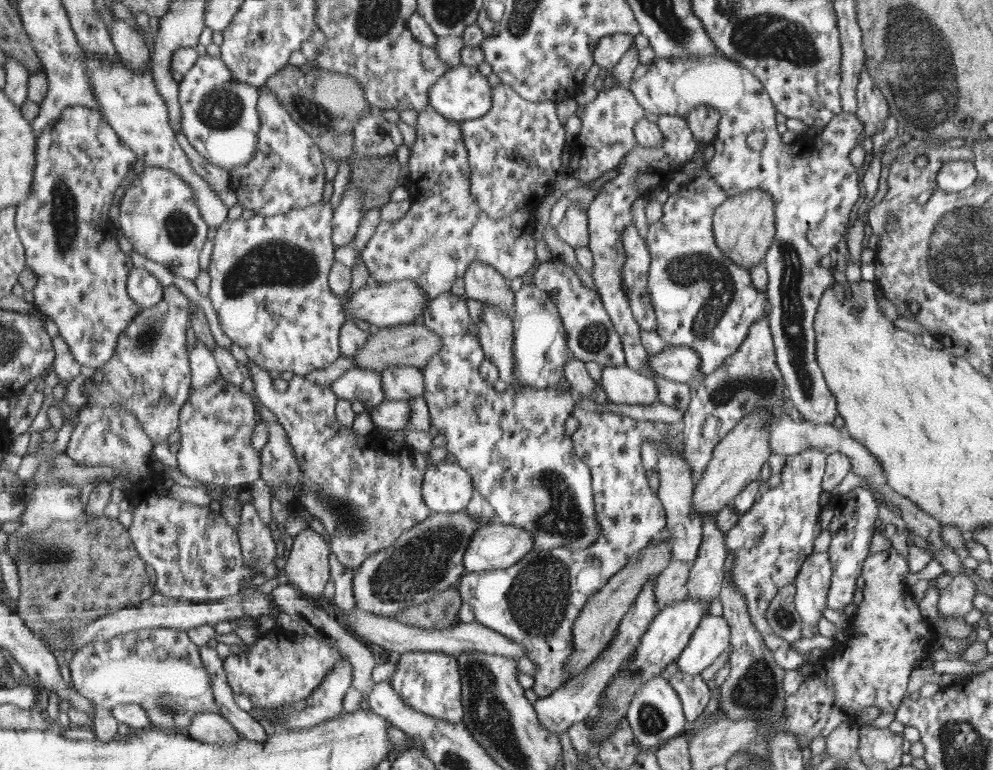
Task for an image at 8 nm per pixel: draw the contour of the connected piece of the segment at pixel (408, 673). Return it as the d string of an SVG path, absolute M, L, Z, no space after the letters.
M411 652L397 655L398 665L389 678L394 692L409 708L430 718L461 724L464 718L460 665L454 655L442 652Z

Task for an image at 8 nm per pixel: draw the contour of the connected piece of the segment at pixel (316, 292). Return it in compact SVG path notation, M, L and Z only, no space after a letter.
M320 200L316 204L310 204L306 208L292 208L284 214L276 214L272 217L260 217L255 215L253 218L245 220L243 217L238 220L230 220L224 222L218 230L215 236L213 250L210 258L209 276L211 277L210 291L208 296L211 298L211 303L216 310L216 314L219 320L219 324L226 333L226 336L232 340L234 344L238 344L240 348L244 349L250 361L254 361L256 365L266 370L272 370L272 372L292 372L292 374L298 374L298 376L312 377L314 372L320 368L326 368L338 360L341 354L340 345L340 330L342 325L345 324L346 318L344 317L345 308L340 306L344 302L340 302L340 297L336 296L330 288L328 288L328 274L330 274L330 268L334 264L334 244L330 240L330 236L333 236L332 224L332 206L330 201L325 202Z

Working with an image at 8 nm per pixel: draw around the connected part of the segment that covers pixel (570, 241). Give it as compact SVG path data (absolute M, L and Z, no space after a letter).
M571 204L566 208L566 216L558 224L556 231L558 238L564 240L572 248L589 246L589 224L586 224L586 214L582 212L582 206Z

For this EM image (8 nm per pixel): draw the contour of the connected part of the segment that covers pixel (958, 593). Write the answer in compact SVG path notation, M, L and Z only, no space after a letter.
M960 572L941 591L938 608L940 617L960 617L970 612L974 608L972 600L976 592L976 583L965 572Z

